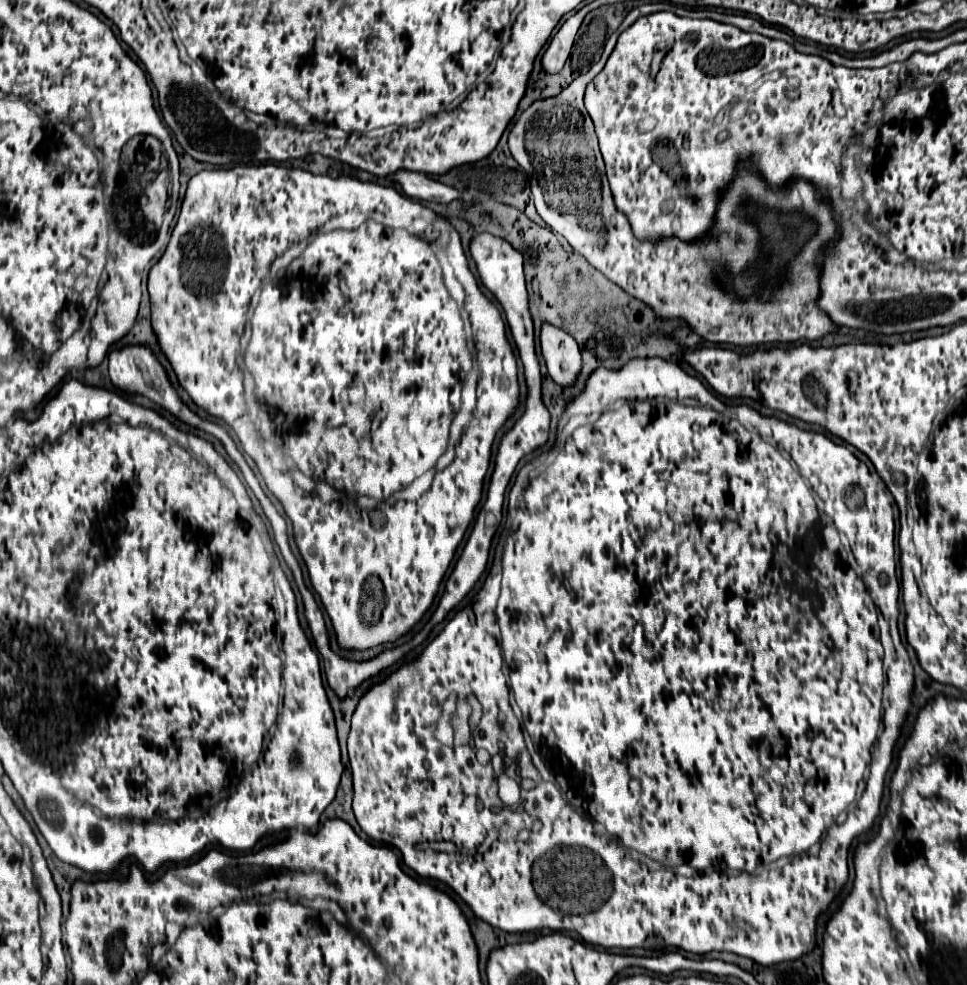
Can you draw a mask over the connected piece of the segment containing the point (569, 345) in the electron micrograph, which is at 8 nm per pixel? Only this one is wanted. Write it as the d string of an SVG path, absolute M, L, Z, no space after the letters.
M542 323L540 347L548 375L560 385L570 385L582 367L578 343L566 331L550 323Z

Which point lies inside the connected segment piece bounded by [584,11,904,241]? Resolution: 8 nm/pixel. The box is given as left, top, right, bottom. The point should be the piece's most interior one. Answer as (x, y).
(709, 65)

